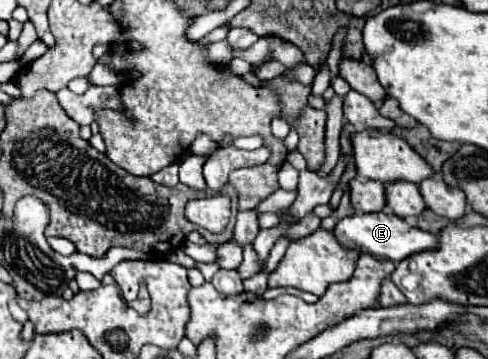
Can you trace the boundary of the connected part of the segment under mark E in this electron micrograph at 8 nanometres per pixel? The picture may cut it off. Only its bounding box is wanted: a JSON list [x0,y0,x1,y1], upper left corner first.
[333,211,439,263]

